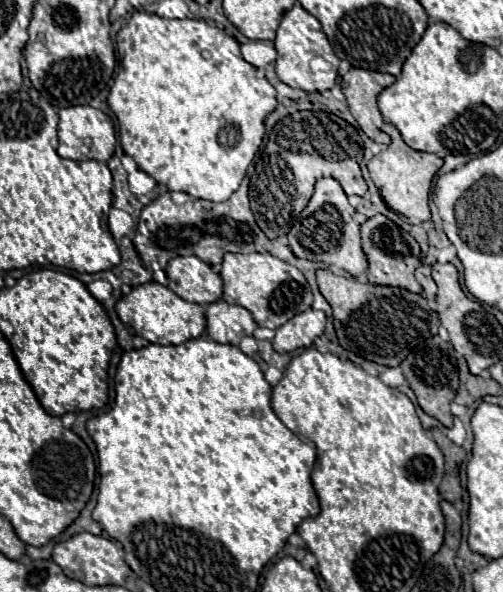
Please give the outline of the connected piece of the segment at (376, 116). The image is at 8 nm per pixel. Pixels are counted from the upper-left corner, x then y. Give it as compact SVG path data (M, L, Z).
M350 69L342 77L342 93L360 129L376 143L390 145L390 137L382 133L382 115L378 111L378 95L396 79L388 73L370 73L366 69Z

